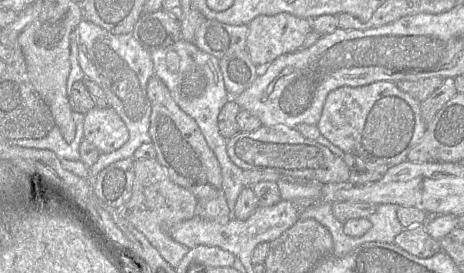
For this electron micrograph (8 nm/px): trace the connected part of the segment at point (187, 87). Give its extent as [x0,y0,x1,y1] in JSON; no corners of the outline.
[150,39,243,219]

